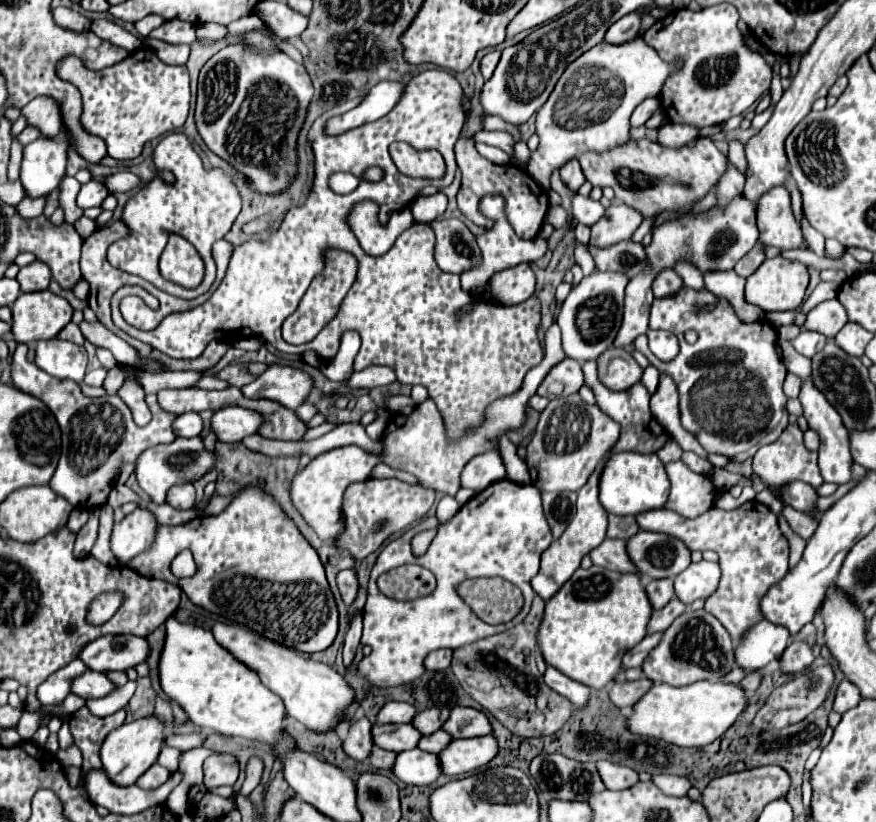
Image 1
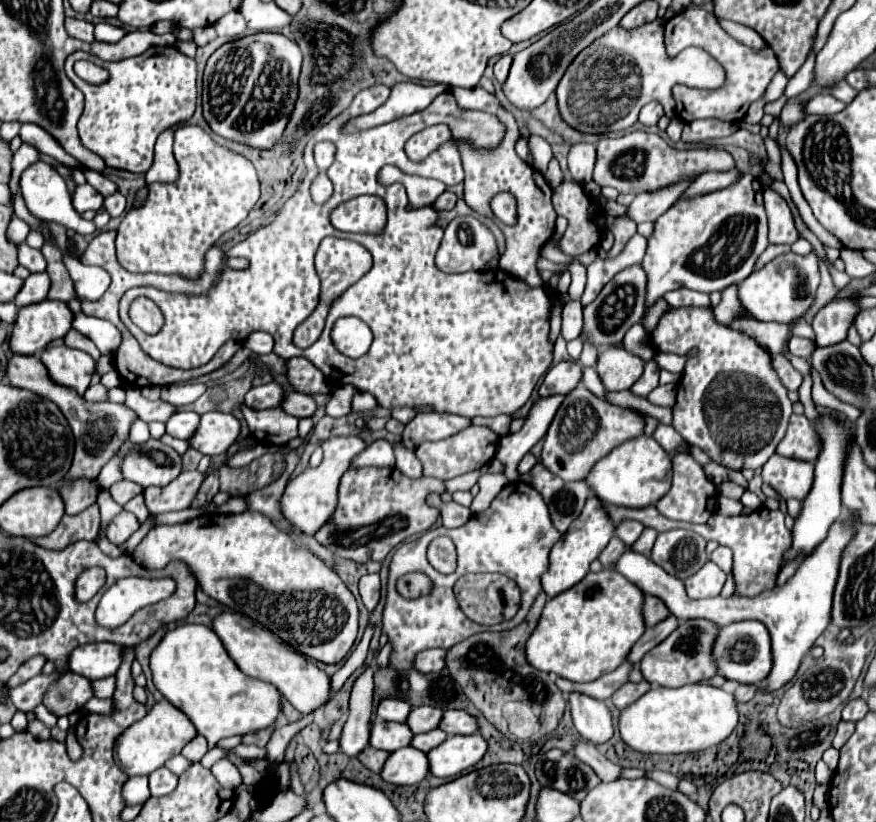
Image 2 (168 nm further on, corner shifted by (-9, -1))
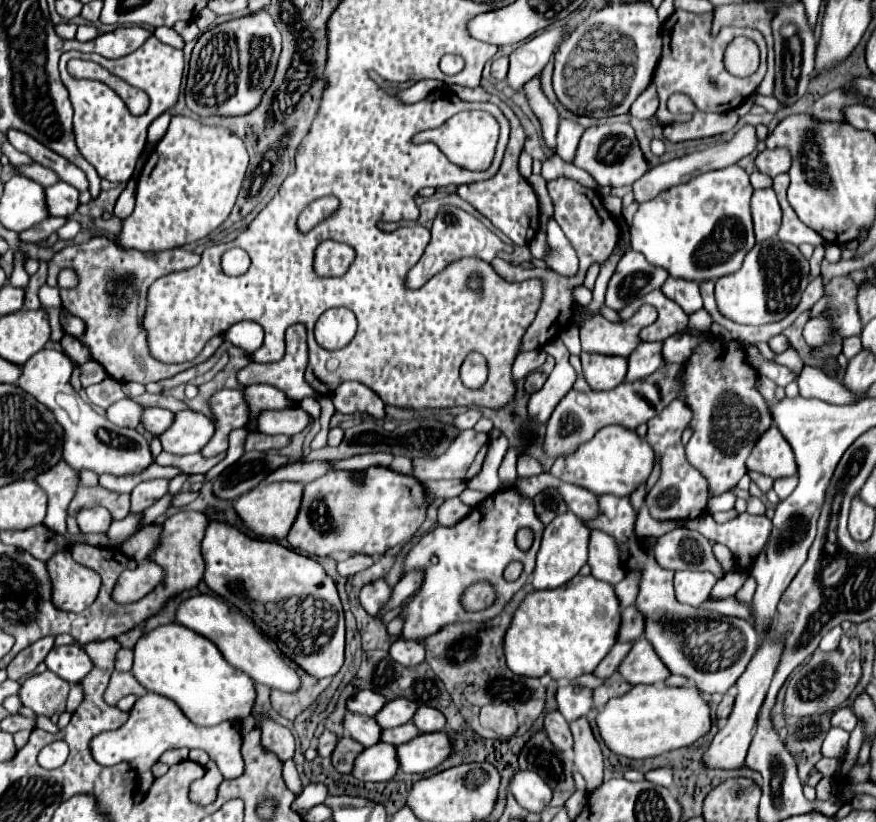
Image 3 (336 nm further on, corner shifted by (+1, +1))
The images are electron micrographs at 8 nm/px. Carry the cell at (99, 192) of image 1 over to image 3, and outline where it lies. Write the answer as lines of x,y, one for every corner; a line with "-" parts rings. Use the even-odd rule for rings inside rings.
63,181
45,189
45,205
49,217
67,217
79,207
79,191
71,189
71,185
63,185

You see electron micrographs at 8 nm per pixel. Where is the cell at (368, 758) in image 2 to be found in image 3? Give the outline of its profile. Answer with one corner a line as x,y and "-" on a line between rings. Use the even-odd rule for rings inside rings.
343,735
339,737
337,745
335,745
335,751
331,755
331,763
333,767
339,771
339,773
349,773
351,771
351,765
355,761
355,757
361,753
363,745
359,745
355,739
351,739
349,735

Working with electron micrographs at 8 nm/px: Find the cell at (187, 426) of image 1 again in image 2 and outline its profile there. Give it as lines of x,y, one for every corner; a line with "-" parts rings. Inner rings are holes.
179,411
167,421
167,433
177,439
191,439
199,427
199,419
195,411

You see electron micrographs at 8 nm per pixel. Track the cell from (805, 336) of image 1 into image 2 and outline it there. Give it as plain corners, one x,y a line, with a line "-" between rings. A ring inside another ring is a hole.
791,337
789,341
789,351
797,357
805,357
809,359
813,355
813,351
817,349
817,343
811,339
803,339
803,337

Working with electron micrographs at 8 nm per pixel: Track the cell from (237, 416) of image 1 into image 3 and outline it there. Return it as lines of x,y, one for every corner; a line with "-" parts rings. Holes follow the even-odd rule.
179,411
175,413
173,423
167,431
159,435
159,441
163,445
163,451
173,455
189,455
201,451
213,431
213,421
197,411

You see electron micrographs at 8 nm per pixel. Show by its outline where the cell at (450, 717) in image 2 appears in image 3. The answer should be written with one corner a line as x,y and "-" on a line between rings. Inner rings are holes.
419,707
413,715
413,723
419,731
443,731
443,715
431,707

